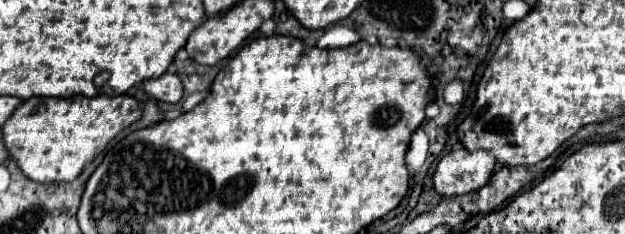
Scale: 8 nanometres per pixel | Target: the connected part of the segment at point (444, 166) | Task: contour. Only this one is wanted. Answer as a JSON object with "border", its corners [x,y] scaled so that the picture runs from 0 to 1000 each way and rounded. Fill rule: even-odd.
{"border":[[[733,624],[717,650],[698,709],[694,803],[707,838],[749,829],[778,795],[790,744],[794,675],[784,641],[746,641]]]}

